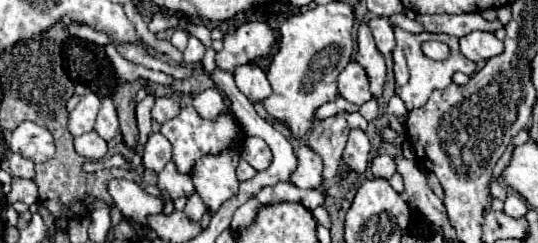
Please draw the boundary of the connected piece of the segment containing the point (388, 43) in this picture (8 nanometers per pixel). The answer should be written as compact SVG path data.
M374 16L368 24L370 24L370 30L372 30L372 36L374 36L374 40L376 40L378 50L384 54L386 62L390 64L390 60L392 60L392 50L394 50L394 44L396 44L390 22L388 22L386 18Z

